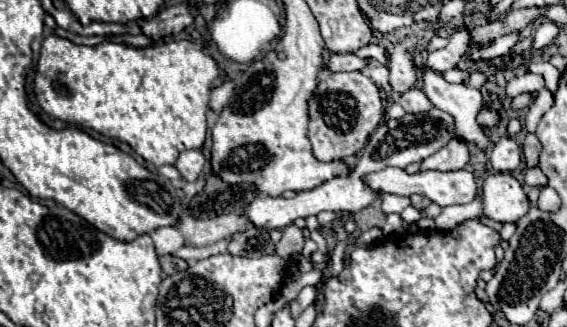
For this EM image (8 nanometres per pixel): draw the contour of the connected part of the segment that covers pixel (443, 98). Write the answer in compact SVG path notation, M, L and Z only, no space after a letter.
M427 64L419 68L423 92L429 96L433 106L447 110L455 118L457 134L465 142L477 144L481 150L487 150L489 138L485 130L477 126L477 112L483 106L483 92L463 84L449 84L441 74L431 70Z

